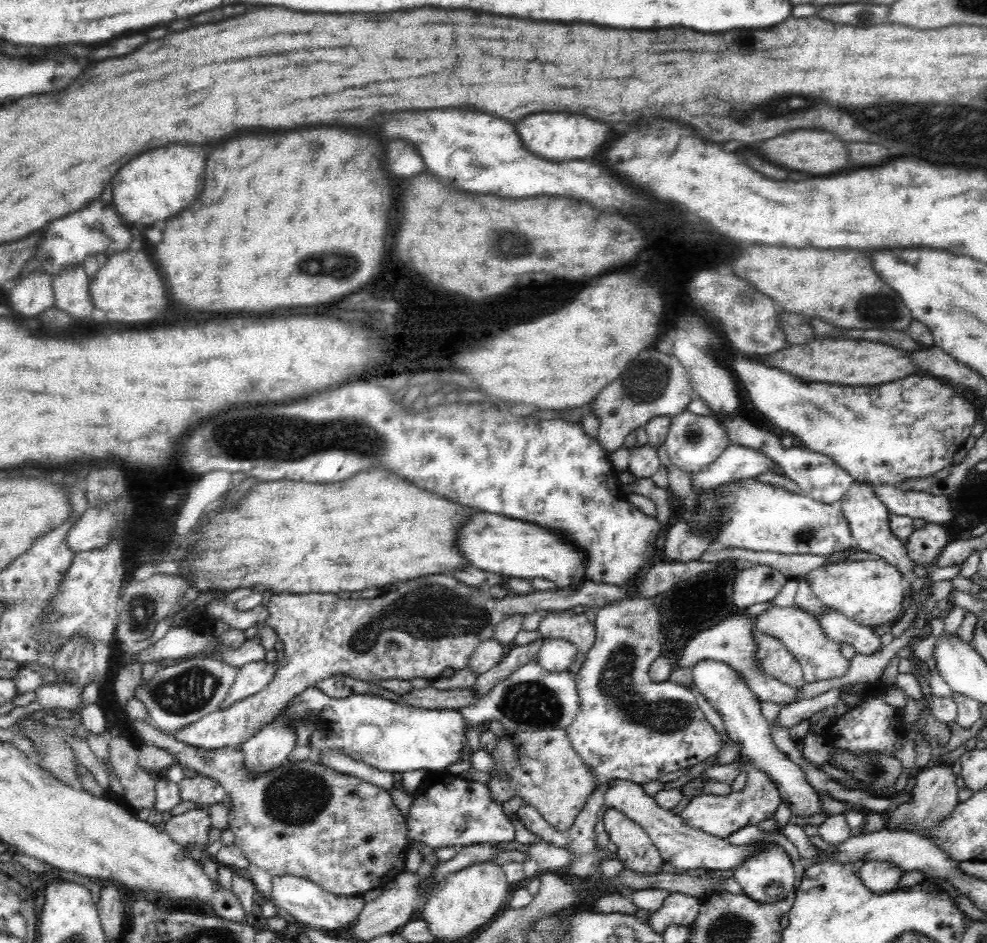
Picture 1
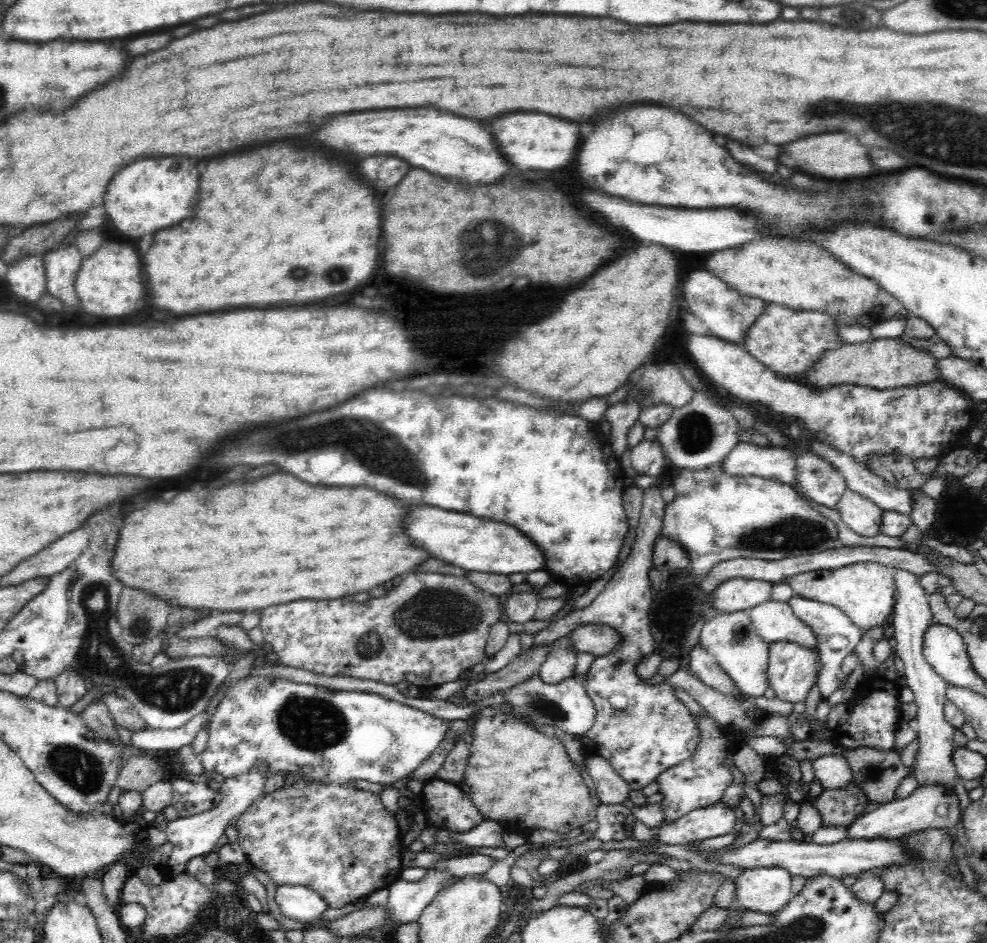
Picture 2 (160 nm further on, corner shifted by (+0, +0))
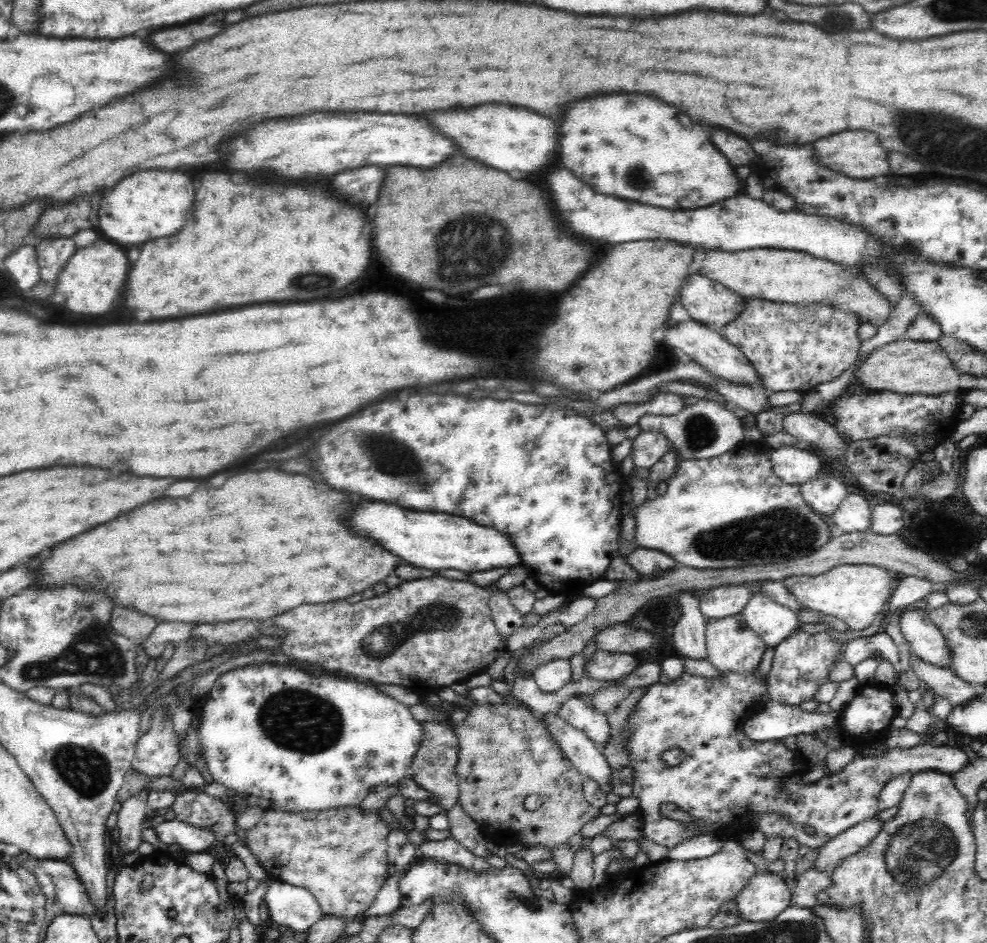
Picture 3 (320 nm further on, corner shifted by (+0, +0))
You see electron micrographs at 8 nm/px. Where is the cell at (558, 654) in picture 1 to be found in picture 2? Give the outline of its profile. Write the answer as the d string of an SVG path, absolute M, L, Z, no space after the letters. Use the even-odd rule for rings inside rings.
M556 649L549 652L537 674L542 679L542 682L555 685L574 676L575 666L576 650Z

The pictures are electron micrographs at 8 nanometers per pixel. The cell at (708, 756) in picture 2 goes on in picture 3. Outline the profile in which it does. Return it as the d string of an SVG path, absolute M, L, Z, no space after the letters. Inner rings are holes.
M724 670L717 677L696 676L682 672L670 683L660 681L650 684L628 715L626 727L626 750L628 766L632 771L630 780L631 795L638 797L637 814L642 819L642 833L648 840L664 846L668 851L698 835L714 835L721 840L739 841L743 831L762 832L767 840L781 837L794 838L799 846L819 850L836 835L849 830L859 822L871 819L878 812L878 799L881 790L890 779L902 773L910 775L922 771L938 771L945 775L956 772L968 764L968 754L959 746L933 746L924 741L914 748L890 748L884 754L863 756L858 754L840 772L828 773L816 782L804 782L802 777L809 772L809 766L798 750L789 749L783 740L756 742L745 733L746 721L770 701L767 696L767 678L756 672L738 674ZM668 749L682 749L684 760L678 766L668 766L662 760L662 753ZM674 805L690 815L690 822L682 824L664 815L663 809ZM805 826L816 830L814 836L804 831Z

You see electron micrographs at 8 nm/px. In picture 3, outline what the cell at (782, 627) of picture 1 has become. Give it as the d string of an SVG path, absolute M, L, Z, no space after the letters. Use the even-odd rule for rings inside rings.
M762 592L750 594L740 613L765 647L776 647L782 640L793 635L801 624L795 611L774 602Z

